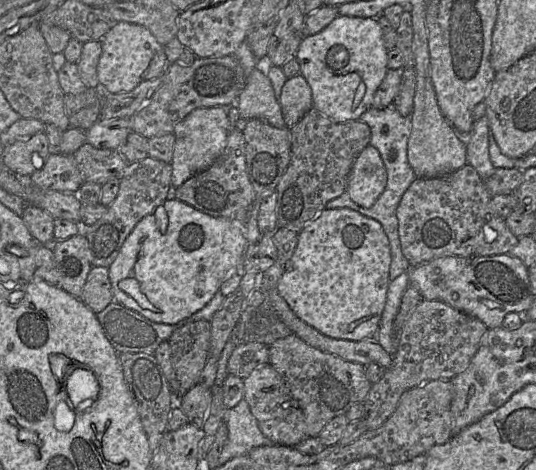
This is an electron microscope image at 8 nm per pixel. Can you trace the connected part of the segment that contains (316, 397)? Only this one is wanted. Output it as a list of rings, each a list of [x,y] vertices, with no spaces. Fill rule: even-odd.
[[[295,334],[268,346],[269,364],[285,379],[291,394],[305,416],[308,437],[318,438],[323,427],[334,417],[345,415],[352,405],[363,403],[372,383],[366,378],[365,366],[320,351]]]

